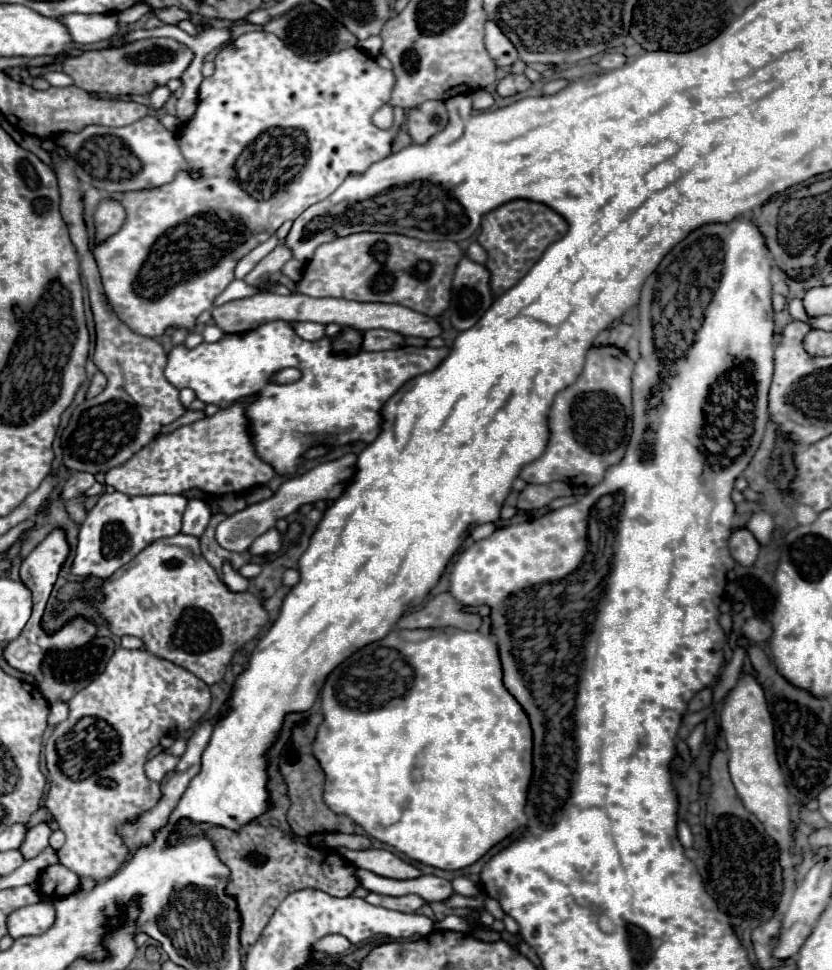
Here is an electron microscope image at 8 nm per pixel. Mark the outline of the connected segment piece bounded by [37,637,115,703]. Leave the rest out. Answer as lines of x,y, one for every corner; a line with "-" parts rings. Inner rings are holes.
95,637
87,645
77,647
73,651
49,651
43,657
43,665
41,665
43,679
37,683
37,687
41,689
41,695
49,703
55,703
59,699
69,701
79,689
83,689
91,679
99,677
105,671
105,665
113,655
113,651
115,651
115,645
109,637

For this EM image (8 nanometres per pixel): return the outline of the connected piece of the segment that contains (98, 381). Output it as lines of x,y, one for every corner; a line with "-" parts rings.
97,371
97,373
93,375
93,379
91,379
91,385
89,385
89,389
87,389
87,397
95,397
95,395
99,395
99,393
105,389
105,383
107,383
105,375

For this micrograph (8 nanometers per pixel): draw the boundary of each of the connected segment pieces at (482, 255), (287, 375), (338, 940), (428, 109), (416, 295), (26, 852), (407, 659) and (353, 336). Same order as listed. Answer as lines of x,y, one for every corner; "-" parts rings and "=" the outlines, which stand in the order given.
471,243
469,249
467,249
467,257
473,259
475,263
481,263
483,265
485,259
487,259
487,253
485,253
485,249
481,249
479,243
=
283,369
283,371
279,371
273,379
277,381
277,383
293,383
293,381
297,381
301,377
301,371
299,369
=
327,935
323,939
319,939
317,943
313,943
313,951
319,951
319,953
343,953
349,949
349,941
343,937
343,935
=
425,101
407,113
407,131
413,143
425,143
431,135
447,125
447,111
443,101
=
355,233
317,247
297,289
309,297
343,297
405,305
427,317
439,317
449,307
451,273
461,259
455,241
417,241
405,235
=
39,823
39,825
35,825
33,829
29,829
27,831
27,835
25,835
25,841
21,843
21,847
19,847
19,851
21,851
21,855
25,857
25,859
33,859
33,857
37,857
49,843
49,835
51,835
51,829
47,827
47,823
=
453,627
443,629
393,629
385,639
375,641
353,653
345,659
331,675
325,679
321,689
321,711
323,723
317,729
317,737
313,741
313,755
319,761
325,773
325,789
323,797
329,809
335,813
343,813
351,817
357,825
365,829
365,833
381,843
395,847
405,853
409,859
437,867
437,869
463,869
477,859
481,859
495,843
509,837
515,829
527,825
527,817
523,813
527,801
527,787
533,771
531,763
531,747
533,733
529,727
529,717
515,701
515,697
503,687
503,671
499,661
497,645
491,637
479,631
461,631
=
343,327
343,331
333,337
333,349
337,353
359,353
361,351
361,331
357,329
349,329
349,327

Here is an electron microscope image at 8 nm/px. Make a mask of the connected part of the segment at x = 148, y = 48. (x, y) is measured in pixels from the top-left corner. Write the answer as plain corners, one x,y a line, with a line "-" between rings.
143,39
123,47
111,47
101,51
85,51
79,57
63,61
63,71
73,77
79,89
93,95
145,95
157,85
165,85
169,79
177,79
193,61
193,51
175,39

